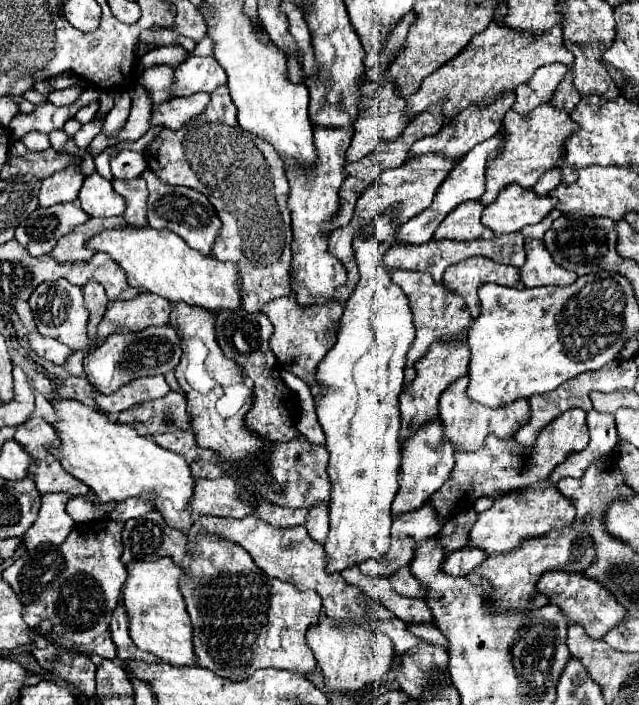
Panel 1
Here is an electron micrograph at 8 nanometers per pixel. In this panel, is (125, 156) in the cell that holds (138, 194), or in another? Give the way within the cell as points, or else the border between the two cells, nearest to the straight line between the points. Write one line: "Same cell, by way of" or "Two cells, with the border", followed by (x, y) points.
Two cells, with the border (114, 178), (131, 180), (132, 178), (138, 178), (138, 176), (142, 175)

